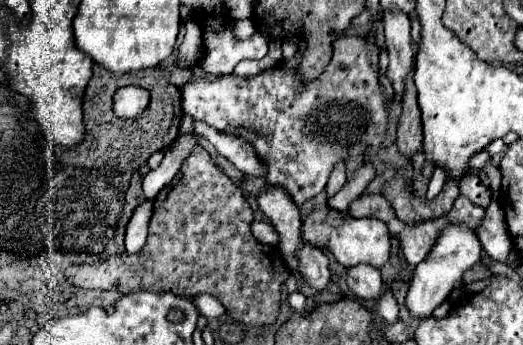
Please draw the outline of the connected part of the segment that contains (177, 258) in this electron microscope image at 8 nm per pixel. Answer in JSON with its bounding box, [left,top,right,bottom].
[65,146,289,326]

